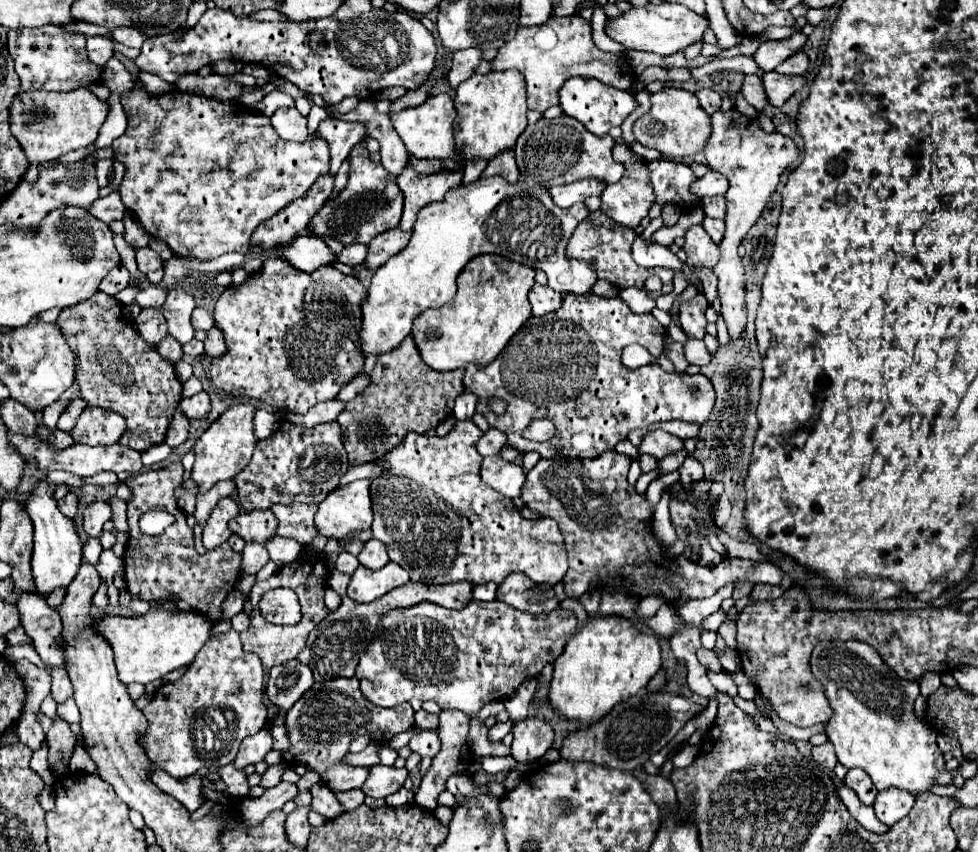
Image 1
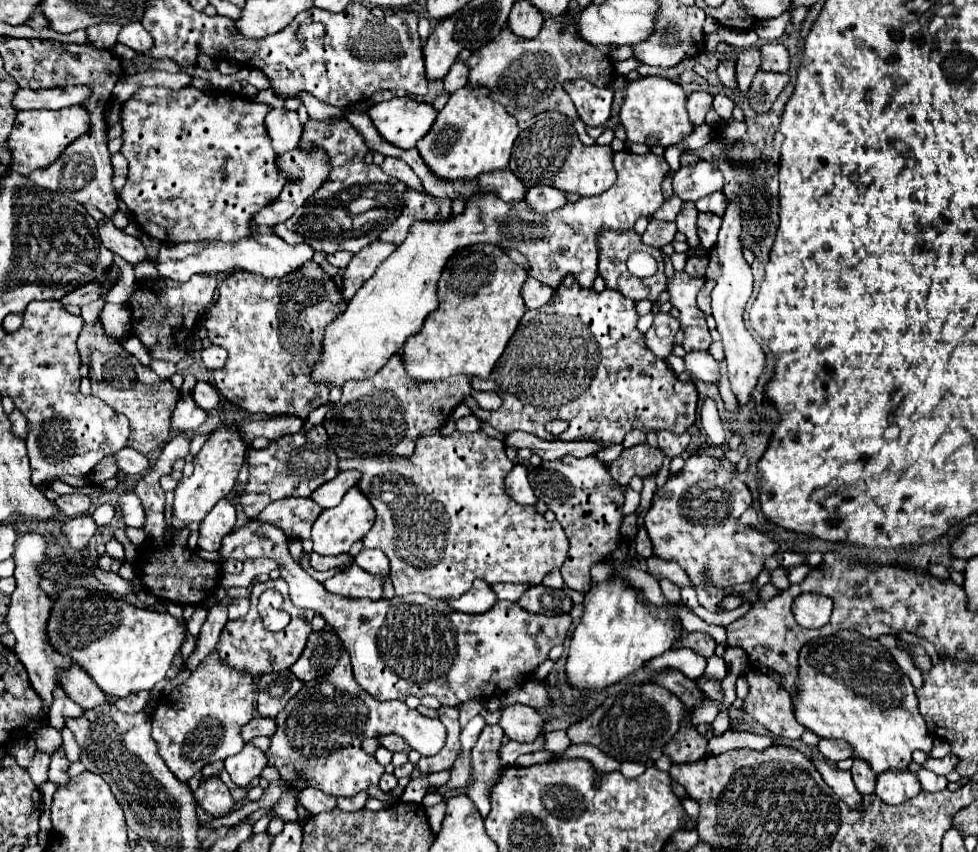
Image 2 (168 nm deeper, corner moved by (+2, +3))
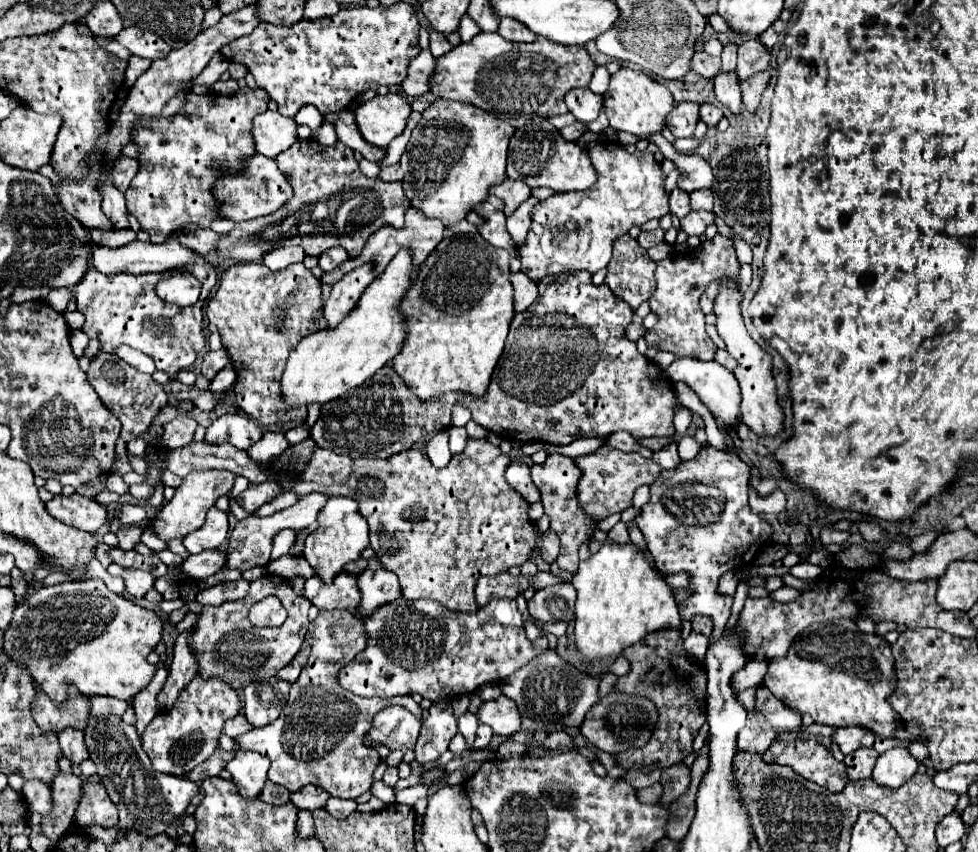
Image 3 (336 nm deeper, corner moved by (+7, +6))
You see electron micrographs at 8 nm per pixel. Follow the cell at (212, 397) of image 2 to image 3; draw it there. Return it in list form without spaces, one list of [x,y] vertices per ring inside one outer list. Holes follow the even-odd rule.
[[[226,365],[226,367],[210,381],[208,389],[214,391],[214,393],[216,393],[216,391],[224,391],[224,389],[228,389],[234,381],[236,381],[236,371],[234,371],[232,365]]]

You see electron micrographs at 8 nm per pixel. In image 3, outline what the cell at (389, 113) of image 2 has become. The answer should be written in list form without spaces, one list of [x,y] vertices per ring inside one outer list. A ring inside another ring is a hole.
[[[396,93],[384,97],[376,95],[354,109],[356,125],[364,141],[374,147],[386,149],[390,141],[400,135],[410,117],[410,105]]]

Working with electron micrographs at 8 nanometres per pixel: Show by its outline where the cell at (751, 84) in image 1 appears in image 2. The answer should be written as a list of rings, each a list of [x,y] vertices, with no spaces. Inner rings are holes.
[[[721,58],[719,66],[717,66],[717,74],[719,74],[719,80],[723,82],[723,86],[727,86],[731,90],[737,90],[737,82],[735,82],[735,62],[733,60]]]

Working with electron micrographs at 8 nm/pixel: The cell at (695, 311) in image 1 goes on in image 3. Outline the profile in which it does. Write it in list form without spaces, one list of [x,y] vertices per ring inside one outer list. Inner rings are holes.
[[[716,233],[714,239],[706,239],[694,251],[690,251],[690,257],[670,255],[656,265],[656,291],[648,299],[648,305],[658,315],[658,323],[644,335],[646,343],[660,351],[674,353],[676,359],[692,357],[700,361],[714,361],[714,353],[718,347],[706,333],[700,297],[712,281],[720,281],[722,277],[738,281],[740,261],[736,257],[734,241],[726,235]]]

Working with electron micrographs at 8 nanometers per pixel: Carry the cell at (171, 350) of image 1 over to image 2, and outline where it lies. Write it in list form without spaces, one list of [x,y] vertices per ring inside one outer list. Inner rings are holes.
[[[151,360],[151,364],[149,364],[159,376],[163,376],[163,378],[171,378],[173,374],[175,374],[175,364],[173,362],[165,362],[165,360]]]

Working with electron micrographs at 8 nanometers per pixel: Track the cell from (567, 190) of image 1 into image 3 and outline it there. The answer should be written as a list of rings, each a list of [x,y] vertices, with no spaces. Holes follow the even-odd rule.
[[[530,197],[528,201],[522,203],[522,207],[516,209],[516,213],[508,219],[508,233],[512,237],[512,241],[516,243],[516,247],[520,249],[526,243],[526,231],[530,227],[530,213],[534,209],[534,205],[538,203],[538,199]]]

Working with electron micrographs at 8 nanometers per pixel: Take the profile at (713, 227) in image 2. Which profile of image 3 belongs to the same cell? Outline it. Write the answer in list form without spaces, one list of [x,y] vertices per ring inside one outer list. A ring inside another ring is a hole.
[[[692,211],[680,219],[680,223],[682,223],[680,229],[686,231],[686,235],[698,235],[700,237],[712,221],[714,221],[712,211]]]

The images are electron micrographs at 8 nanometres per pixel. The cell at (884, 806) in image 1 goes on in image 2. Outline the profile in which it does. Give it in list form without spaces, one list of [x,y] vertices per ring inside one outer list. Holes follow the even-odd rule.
[[[883,772],[883,776],[877,776],[875,796],[889,806],[897,806],[917,796],[919,790],[921,786],[915,772]]]

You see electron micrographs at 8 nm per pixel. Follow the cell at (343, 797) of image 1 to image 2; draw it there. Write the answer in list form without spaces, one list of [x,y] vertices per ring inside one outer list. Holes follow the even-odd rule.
[[[359,792],[355,796],[349,796],[349,798],[337,798],[337,806],[341,810],[347,810],[347,812],[355,812],[355,810],[361,810],[365,806],[365,800],[367,800],[367,792]]]

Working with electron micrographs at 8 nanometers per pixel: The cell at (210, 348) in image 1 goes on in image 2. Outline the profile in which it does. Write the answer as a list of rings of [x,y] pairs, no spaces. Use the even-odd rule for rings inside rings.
[[[207,346],[201,350],[201,358],[203,358],[203,364],[209,368],[209,370],[215,370],[215,368],[221,368],[227,360],[227,352],[221,348],[221,346]]]

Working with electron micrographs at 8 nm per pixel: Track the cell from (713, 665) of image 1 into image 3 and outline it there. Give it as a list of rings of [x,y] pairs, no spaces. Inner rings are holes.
[[[698,615],[698,617],[694,617],[694,621],[692,621],[692,629],[698,631],[698,633],[702,633],[702,635],[706,635],[706,637],[710,637],[714,625],[712,625],[712,619],[710,619],[710,617]]]

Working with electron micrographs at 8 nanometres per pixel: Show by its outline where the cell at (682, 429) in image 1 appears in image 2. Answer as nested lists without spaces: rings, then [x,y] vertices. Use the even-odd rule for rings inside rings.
[[[657,432],[657,438],[659,438],[659,448],[665,452],[665,456],[669,456],[669,458],[675,458],[675,456],[679,456],[685,448],[687,448],[687,444],[689,444],[689,440],[691,440],[691,436],[685,432],[685,434],[675,434],[675,432]]]

